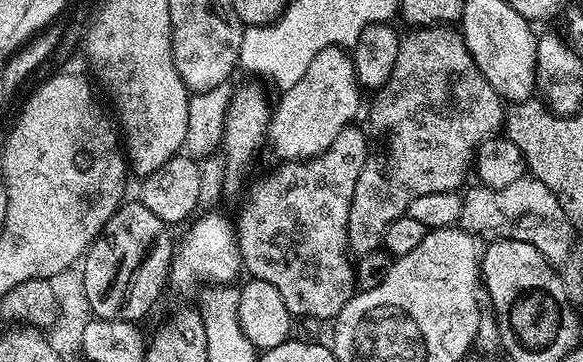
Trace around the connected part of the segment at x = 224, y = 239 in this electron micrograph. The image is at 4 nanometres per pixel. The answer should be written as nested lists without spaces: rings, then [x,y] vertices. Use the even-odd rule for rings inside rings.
[[[215,213],[203,214],[186,228],[188,231],[184,233],[183,240],[180,243],[178,240],[173,247],[169,283],[179,291],[193,290],[199,279],[207,283],[203,285],[231,285],[236,282],[234,279],[238,277],[239,271],[241,275],[239,248],[229,219],[223,215],[211,215]]]

